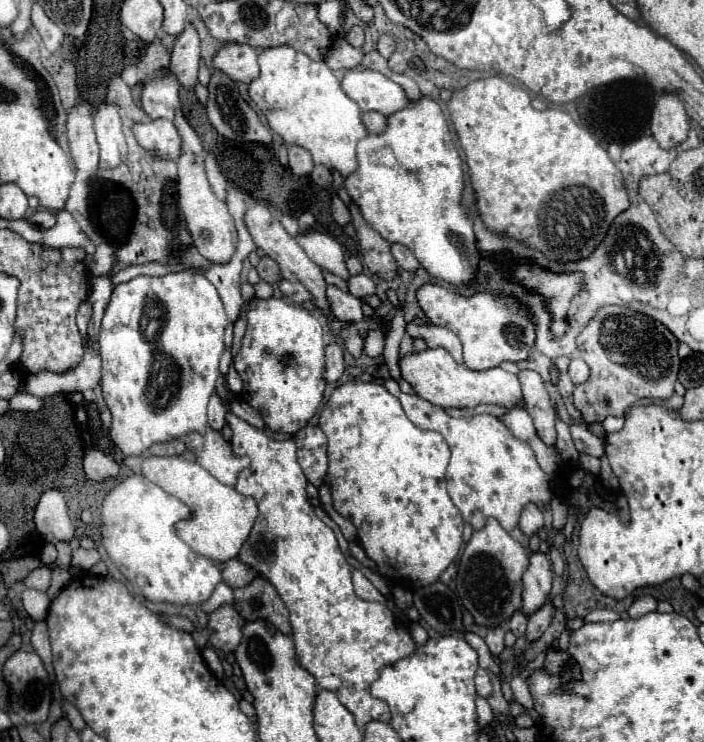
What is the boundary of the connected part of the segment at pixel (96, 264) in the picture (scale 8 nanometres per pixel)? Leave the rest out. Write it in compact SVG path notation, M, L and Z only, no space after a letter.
M109 243L97 245L95 255L93 257L87 255L87 259L85 259L85 267L91 275L109 275L109 273L113 273L115 265L117 265L115 247Z

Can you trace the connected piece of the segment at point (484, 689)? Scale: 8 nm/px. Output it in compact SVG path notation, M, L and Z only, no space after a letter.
M485 669L477 671L475 687L477 687L477 695L481 695L481 697L489 697L491 695L491 681L489 681L489 675L487 675Z

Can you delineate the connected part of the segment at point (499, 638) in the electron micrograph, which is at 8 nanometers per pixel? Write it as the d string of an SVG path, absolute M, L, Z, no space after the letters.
M495 627L495 629L489 629L489 633L485 637L485 643L487 643L487 647L489 647L489 651L491 651L493 657L499 657L501 651L505 649L503 635L505 635L505 631L501 627Z

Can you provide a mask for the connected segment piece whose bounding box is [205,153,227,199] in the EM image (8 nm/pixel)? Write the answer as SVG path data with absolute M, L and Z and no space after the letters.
M207 153L207 155L205 155L205 171L207 171L209 183L211 183L213 191L215 191L215 195L217 195L219 199L225 199L227 181L225 181L225 177L223 177L223 173L221 173L221 169L219 169L217 159L215 159L213 153Z

